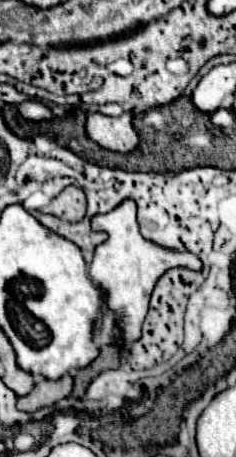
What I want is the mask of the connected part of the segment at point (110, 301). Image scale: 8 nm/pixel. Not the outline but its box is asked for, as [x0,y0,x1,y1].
[88,198,202,346]

